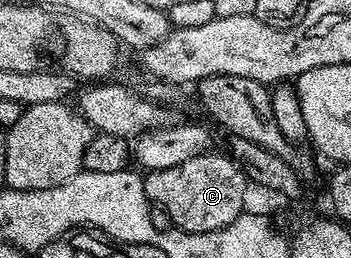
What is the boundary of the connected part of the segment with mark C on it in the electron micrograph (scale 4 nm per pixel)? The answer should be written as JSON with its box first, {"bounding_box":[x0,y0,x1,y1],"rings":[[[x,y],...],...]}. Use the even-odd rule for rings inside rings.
{"bounding_box":[143,152,246,234],"rings":[[[209,152],[194,156],[194,160],[186,160],[186,164],[174,164],[174,168],[149,170],[143,175],[144,195],[152,206],[162,208],[170,216],[172,226],[177,230],[185,230],[191,234],[198,232],[214,232],[218,228],[226,228],[238,215],[245,213],[244,182],[246,175],[227,153]]]}

